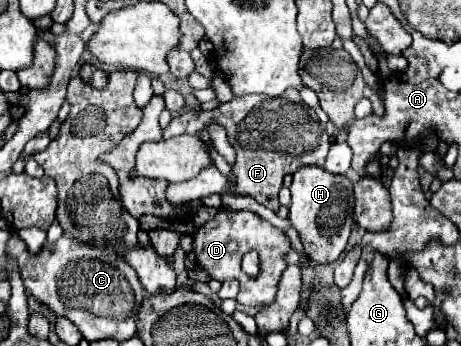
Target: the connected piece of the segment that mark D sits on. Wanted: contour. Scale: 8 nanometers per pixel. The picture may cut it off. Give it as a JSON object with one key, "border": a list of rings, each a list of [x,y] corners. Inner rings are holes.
{"border":[[[222,207],[212,221],[204,223],[198,231],[194,231],[192,251],[196,255],[196,263],[212,279],[216,279],[216,281],[238,279],[240,281],[238,303],[242,303],[242,305],[260,305],[260,303],[268,305],[274,301],[280,273],[286,269],[284,255],[290,251],[290,243],[286,243],[286,239],[282,239],[282,235],[278,235],[278,229],[274,225],[256,217],[252,211],[230,211],[230,209]],[[250,249],[256,249],[260,253],[260,275],[256,279],[250,279],[240,269],[240,259]]]}

